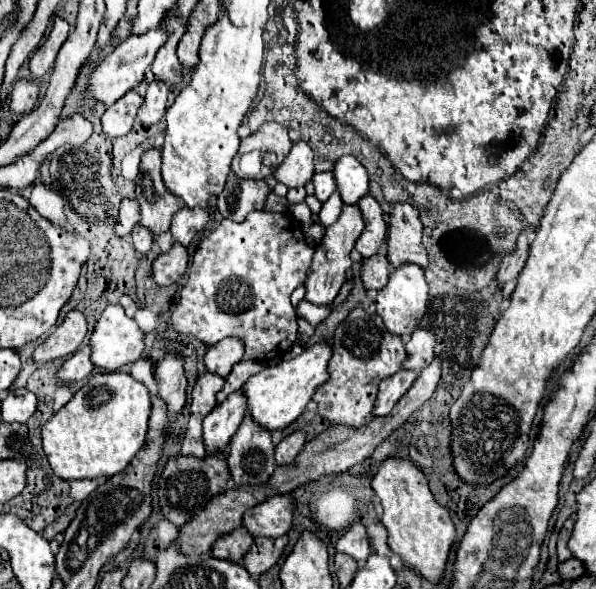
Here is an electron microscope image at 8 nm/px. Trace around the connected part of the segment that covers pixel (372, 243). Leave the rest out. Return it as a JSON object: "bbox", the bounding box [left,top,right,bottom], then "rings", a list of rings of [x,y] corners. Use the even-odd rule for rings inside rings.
{"bbox":[356,193,386,257],"rings":[[[366,193],[360,201],[358,201],[358,207],[362,209],[362,217],[364,217],[364,231],[362,235],[358,237],[356,241],[356,249],[360,251],[362,257],[370,257],[374,253],[378,253],[380,245],[384,243],[386,239],[386,221],[384,221],[384,213],[378,205],[378,201]]]}

